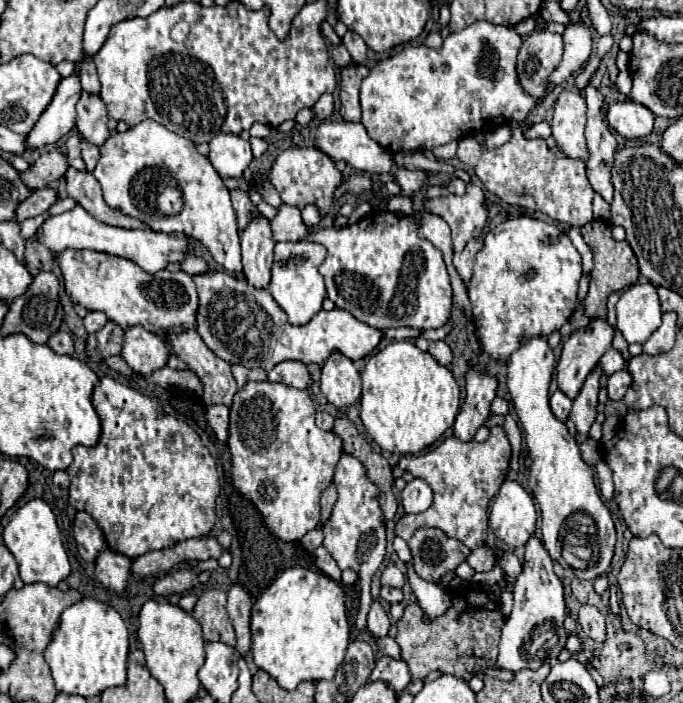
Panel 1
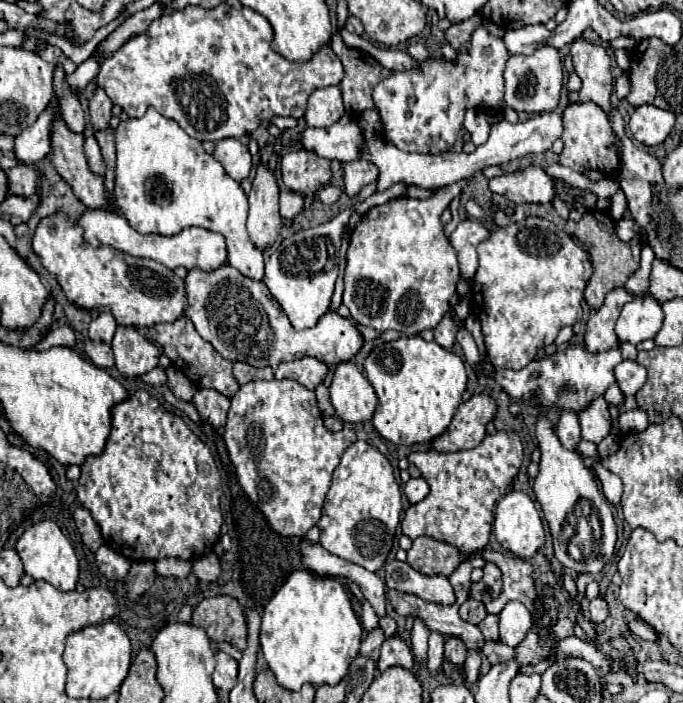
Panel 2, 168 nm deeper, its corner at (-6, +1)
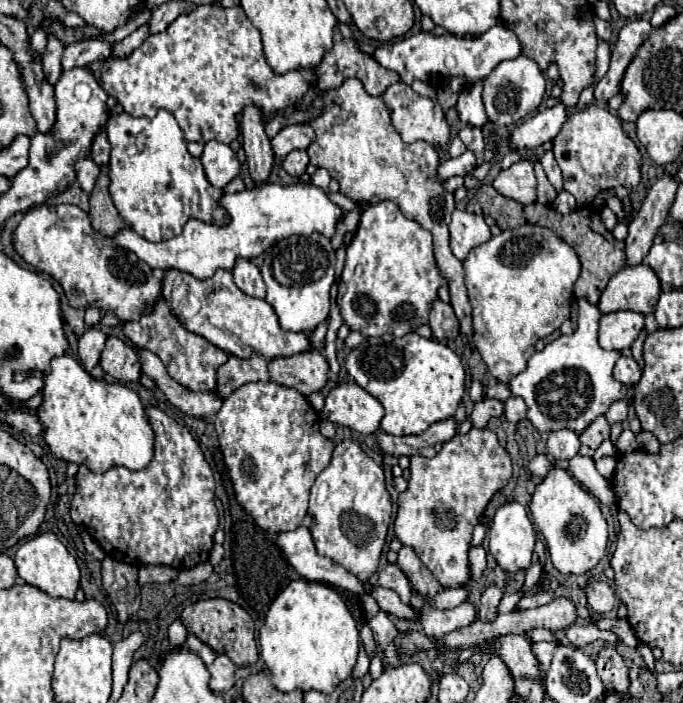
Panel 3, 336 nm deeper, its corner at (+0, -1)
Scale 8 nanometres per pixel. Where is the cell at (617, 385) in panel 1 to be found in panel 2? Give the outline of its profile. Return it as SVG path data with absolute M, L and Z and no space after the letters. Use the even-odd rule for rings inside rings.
M623 360L615 366L615 380L625 396L633 396L647 380L647 370L631 360Z

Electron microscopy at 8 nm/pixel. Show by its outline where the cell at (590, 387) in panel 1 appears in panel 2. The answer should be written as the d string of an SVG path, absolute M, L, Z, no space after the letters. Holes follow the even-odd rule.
M603 396L595 398L591 406L579 410L579 424L581 424L581 438L599 444L611 430L611 416L607 410L607 402Z

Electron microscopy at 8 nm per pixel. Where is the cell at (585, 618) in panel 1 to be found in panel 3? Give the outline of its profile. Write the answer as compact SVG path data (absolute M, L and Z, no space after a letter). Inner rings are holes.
M591 582L591 584L587 584L585 594L587 594L589 606L593 608L593 612L601 614L601 616L607 614L617 602L613 588L609 584L605 584L605 582Z

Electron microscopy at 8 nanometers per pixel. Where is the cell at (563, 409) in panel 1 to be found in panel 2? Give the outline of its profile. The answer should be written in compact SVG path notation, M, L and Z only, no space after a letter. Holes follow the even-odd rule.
M563 410L557 422L557 434L565 448L577 448L577 442L581 438L581 428L577 422L577 414L573 410Z

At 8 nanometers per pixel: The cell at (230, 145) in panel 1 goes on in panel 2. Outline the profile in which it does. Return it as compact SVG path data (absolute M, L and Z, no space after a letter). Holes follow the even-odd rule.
M235 138L219 140L217 146L215 146L213 156L223 164L225 172L237 182L247 178L249 172L251 172L253 164L251 164L249 148L245 144L241 144L239 140L235 140Z

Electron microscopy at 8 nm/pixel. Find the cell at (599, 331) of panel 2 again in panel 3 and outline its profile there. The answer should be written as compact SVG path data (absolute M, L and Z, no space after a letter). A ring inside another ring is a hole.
M645 264L633 268L627 266L609 280L597 306L603 314L617 310L651 314L655 310L659 294L661 294L661 282L657 280L653 268Z

